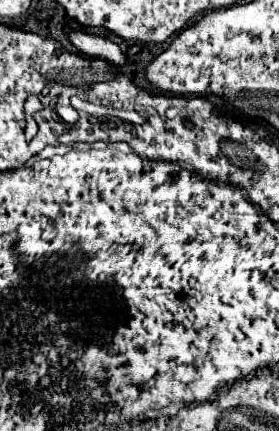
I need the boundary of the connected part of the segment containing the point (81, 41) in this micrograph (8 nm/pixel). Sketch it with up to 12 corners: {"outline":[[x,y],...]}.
{"outline":[[77,30],[69,38],[77,50],[115,66],[125,54],[105,36]]}

